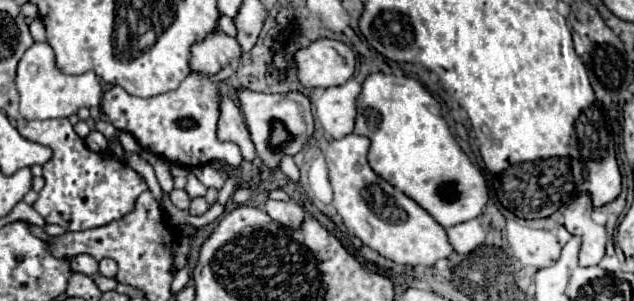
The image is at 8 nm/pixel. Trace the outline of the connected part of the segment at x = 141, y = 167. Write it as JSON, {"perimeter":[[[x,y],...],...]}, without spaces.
{"perimeter":[[[124,151],[123,154],[127,166],[136,172],[144,175],[148,189],[152,192],[153,196],[162,204],[163,191],[155,176],[154,170],[145,160],[141,159],[138,155]]]}

